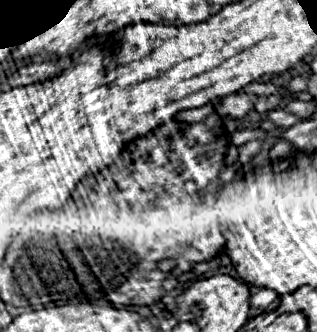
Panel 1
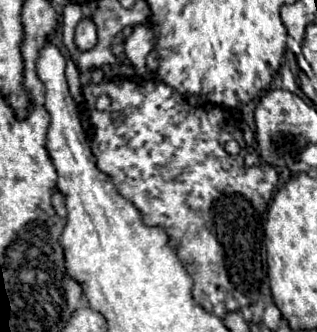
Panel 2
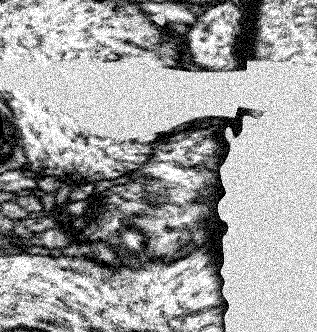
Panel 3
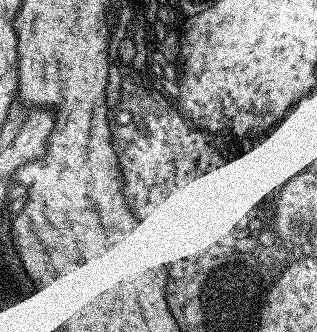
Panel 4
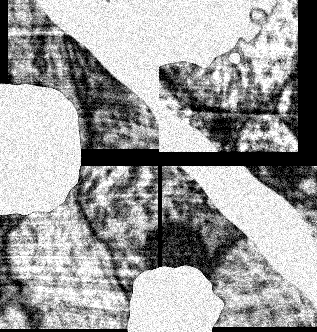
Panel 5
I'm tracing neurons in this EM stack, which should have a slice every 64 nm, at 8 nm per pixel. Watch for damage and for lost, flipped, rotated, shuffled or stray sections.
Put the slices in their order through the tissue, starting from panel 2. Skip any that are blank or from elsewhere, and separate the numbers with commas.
2, 5, 4, 3, 1

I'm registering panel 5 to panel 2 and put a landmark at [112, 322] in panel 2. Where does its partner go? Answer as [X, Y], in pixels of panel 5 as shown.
[53, 321]

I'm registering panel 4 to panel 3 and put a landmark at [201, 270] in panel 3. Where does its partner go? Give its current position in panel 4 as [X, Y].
[109, 174]

